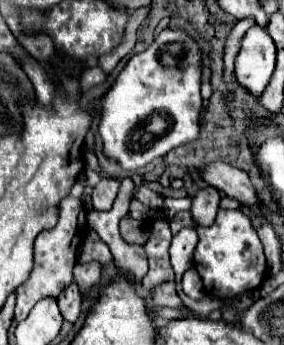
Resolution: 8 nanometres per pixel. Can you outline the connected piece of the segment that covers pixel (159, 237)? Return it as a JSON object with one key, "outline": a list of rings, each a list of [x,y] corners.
{"outline":[[[153,219],[149,229],[149,239],[143,245],[147,257],[149,257],[149,271],[143,277],[143,287],[153,289],[165,281],[175,279],[175,271],[169,263],[169,245],[171,245],[171,231],[169,231],[169,219]]]}

